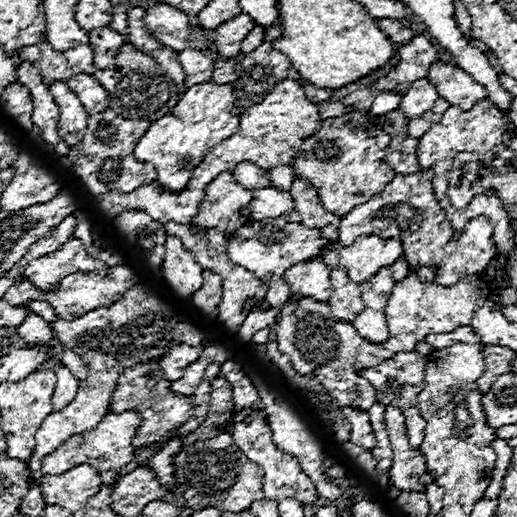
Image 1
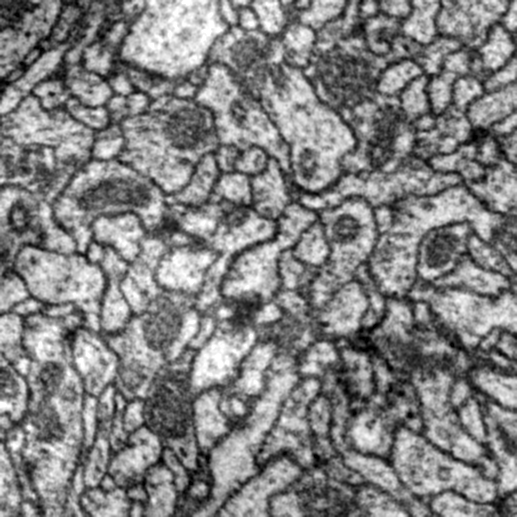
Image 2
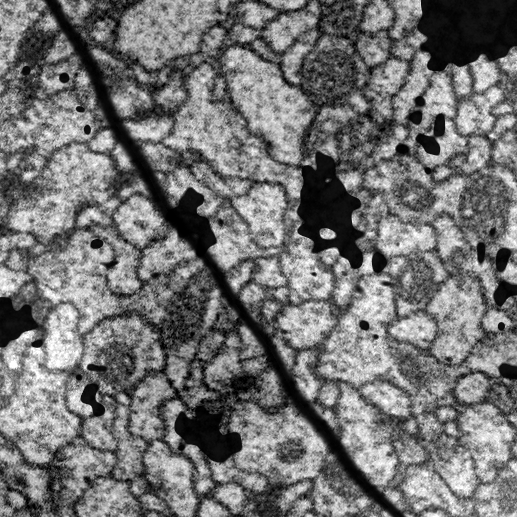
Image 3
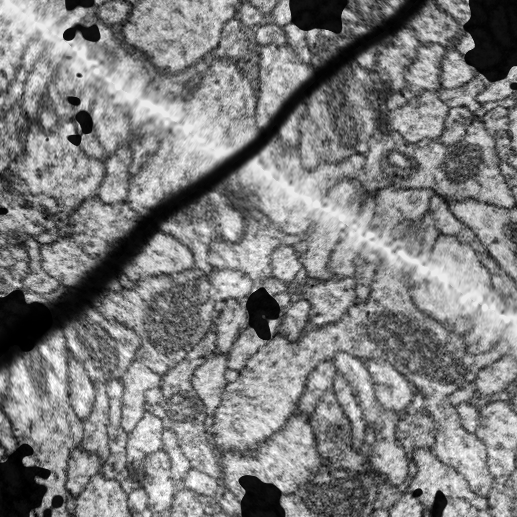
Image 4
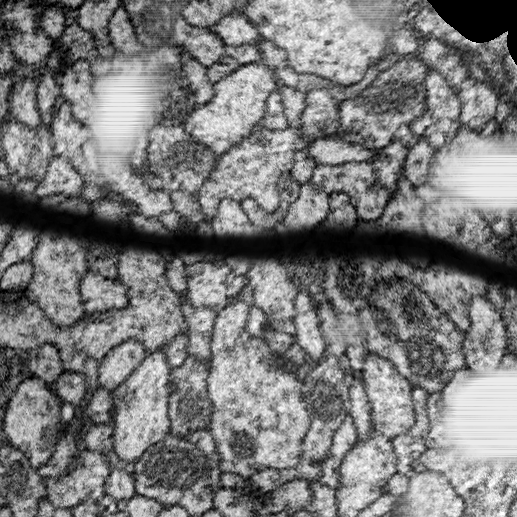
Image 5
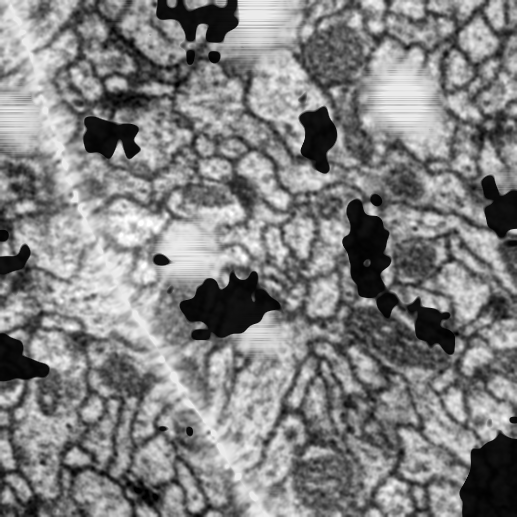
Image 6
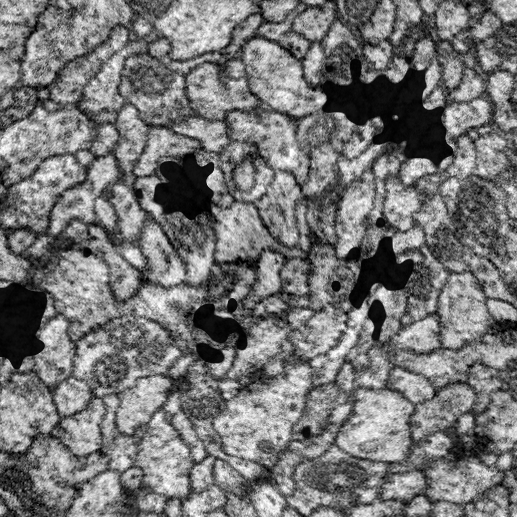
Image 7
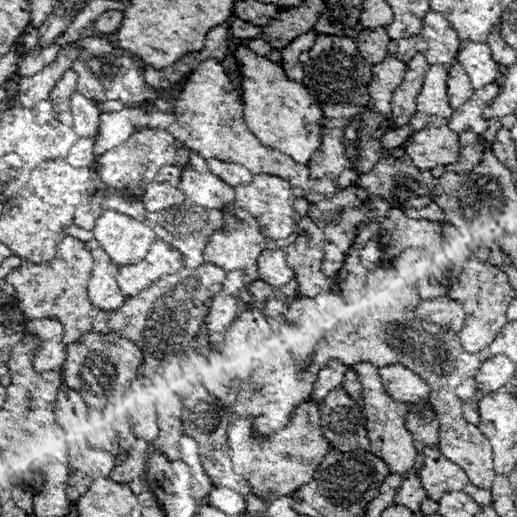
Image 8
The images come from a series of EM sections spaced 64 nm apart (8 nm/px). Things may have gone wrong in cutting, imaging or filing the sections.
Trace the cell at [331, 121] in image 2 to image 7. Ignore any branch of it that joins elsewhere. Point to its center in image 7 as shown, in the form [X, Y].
[274, 75]

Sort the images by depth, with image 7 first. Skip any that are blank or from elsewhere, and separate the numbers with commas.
7, 5, 3, 8, 4, 6, 1, 2

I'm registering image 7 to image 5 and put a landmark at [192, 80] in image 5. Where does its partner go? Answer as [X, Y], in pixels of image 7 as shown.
[321, 55]

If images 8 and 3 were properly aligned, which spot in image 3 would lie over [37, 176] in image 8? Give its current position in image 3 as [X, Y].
[60, 162]

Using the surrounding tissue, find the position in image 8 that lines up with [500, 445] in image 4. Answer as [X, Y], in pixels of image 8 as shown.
[503, 439]

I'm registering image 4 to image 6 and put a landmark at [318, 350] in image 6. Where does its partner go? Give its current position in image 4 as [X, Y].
[329, 360]

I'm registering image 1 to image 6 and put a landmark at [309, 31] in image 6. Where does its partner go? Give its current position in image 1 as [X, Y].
[175, 71]

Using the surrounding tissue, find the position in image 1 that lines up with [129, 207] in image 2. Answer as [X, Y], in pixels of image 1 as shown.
[370, 230]

